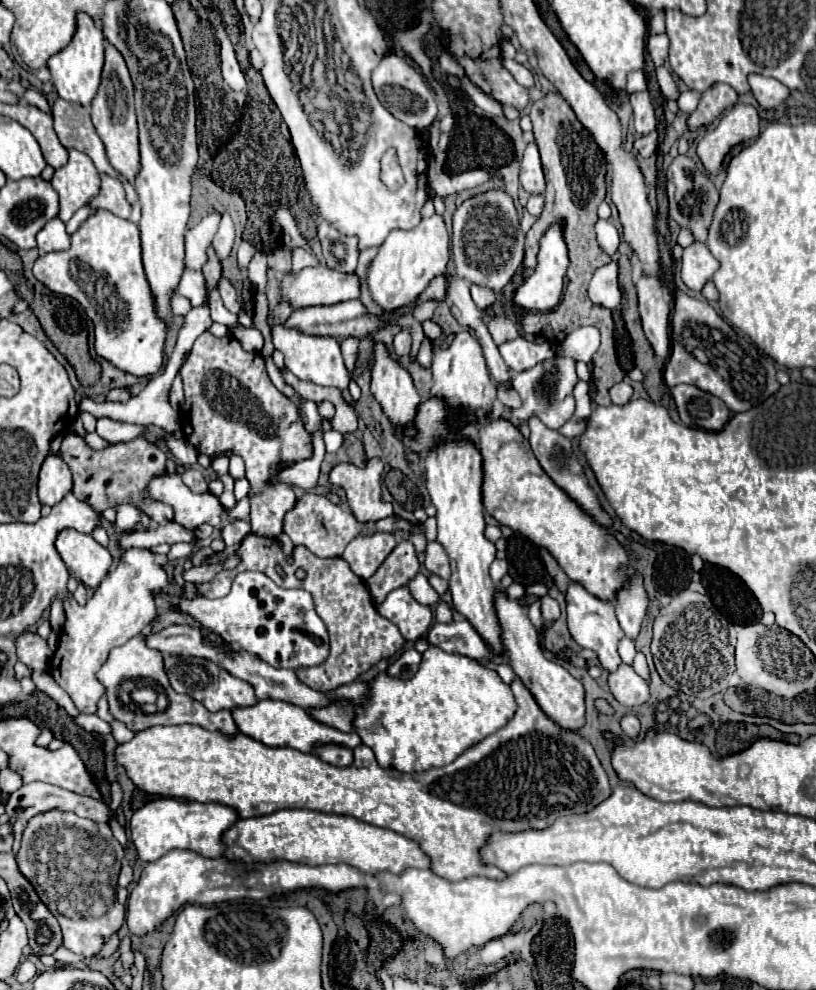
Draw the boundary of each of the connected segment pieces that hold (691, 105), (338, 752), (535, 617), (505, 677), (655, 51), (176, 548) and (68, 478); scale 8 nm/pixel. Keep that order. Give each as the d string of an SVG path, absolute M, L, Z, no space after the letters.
M684 91L684 93L680 93L680 97L678 97L678 107L680 107L680 111L684 111L684 113L692 113L692 111L696 109L698 101L700 101L700 93L698 93L698 91Z
M320 745L316 747L316 755L336 767L348 767L354 763L354 753L352 749L346 749L342 745Z
M540 599L528 606L528 617L539 633L543 629L543 619L541 617L540 607Z
M482 661L486 667L490 667L490 669L494 669L494 671L498 671L498 675L502 677L502 681L504 683L512 683L512 679L516 677L514 675L514 671L510 669L510 665L506 663L506 665L490 665L490 661Z
M666 33L650 35L648 37L648 45L646 47L648 47L648 53L650 53L650 57L652 57L656 67L666 61L666 57L668 57L668 45L670 45L670 39L668 39Z
M176 543L176 545L172 545L172 549L170 549L170 553L167 556L168 559L186 559L186 557L192 555L192 551L194 551L194 545L190 545L190 543Z
M48 455L38 477L38 497L42 505L56 505L72 491L72 473L58 455Z

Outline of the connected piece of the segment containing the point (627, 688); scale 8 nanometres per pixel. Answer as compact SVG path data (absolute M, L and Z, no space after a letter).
M624 663L614 673L610 673L608 685L614 699L626 707L638 707L650 697L646 681L642 681L642 677L638 677L638 673L634 673L634 669Z

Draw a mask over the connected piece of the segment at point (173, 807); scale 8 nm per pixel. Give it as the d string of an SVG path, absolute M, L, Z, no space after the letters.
M160 797L146 803L134 813L130 821L130 829L132 829L132 841L138 849L138 857L144 863L148 863L160 859L172 849L190 849L202 853L204 857L222 857L226 851L222 837L236 821L238 821L238 813L228 805Z

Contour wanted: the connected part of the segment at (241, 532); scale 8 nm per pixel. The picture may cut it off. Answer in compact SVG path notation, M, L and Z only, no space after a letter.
M232 521L232 523L228 523L228 525L222 529L222 537L224 537L226 547L228 547L226 551L228 551L228 553L236 551L236 549L240 547L242 539L244 539L248 533L250 533L250 523L246 523L246 521Z

